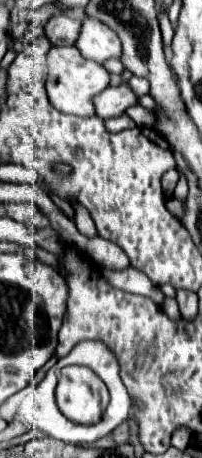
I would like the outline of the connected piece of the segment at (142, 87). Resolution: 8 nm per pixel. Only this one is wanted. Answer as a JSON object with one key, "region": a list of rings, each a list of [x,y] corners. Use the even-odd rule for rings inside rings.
{"region":[[[131,77],[131,79],[129,79],[129,87],[131,87],[133,93],[137,93],[139,97],[149,95],[149,81],[145,81],[143,77]]]}

